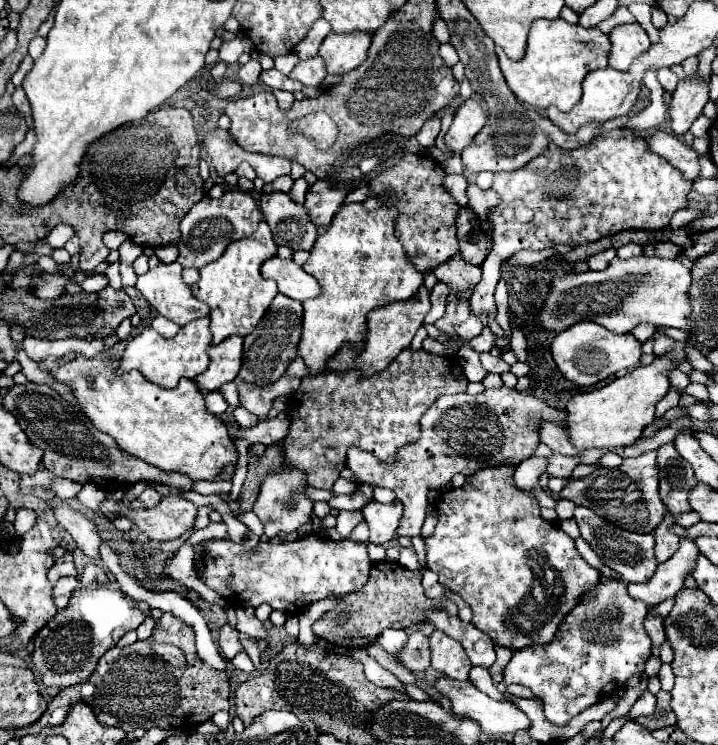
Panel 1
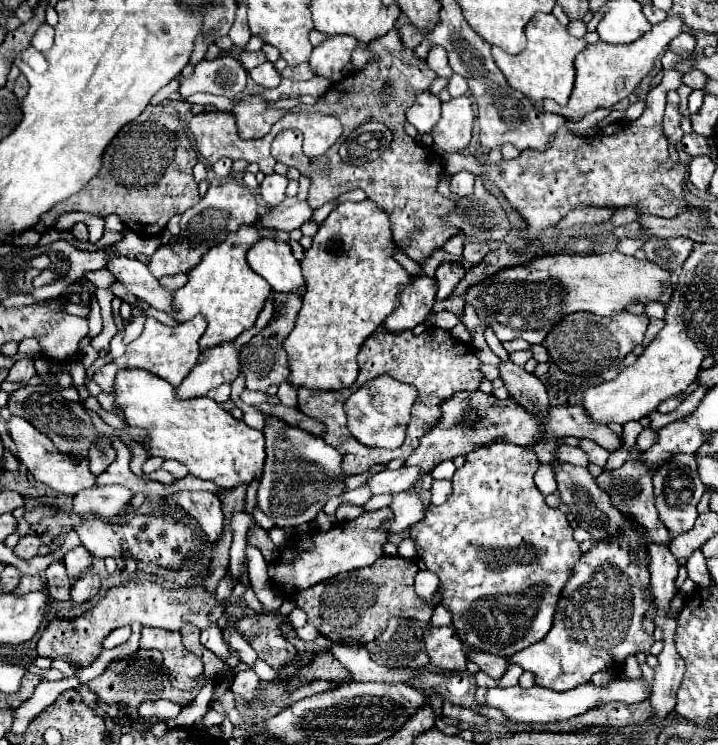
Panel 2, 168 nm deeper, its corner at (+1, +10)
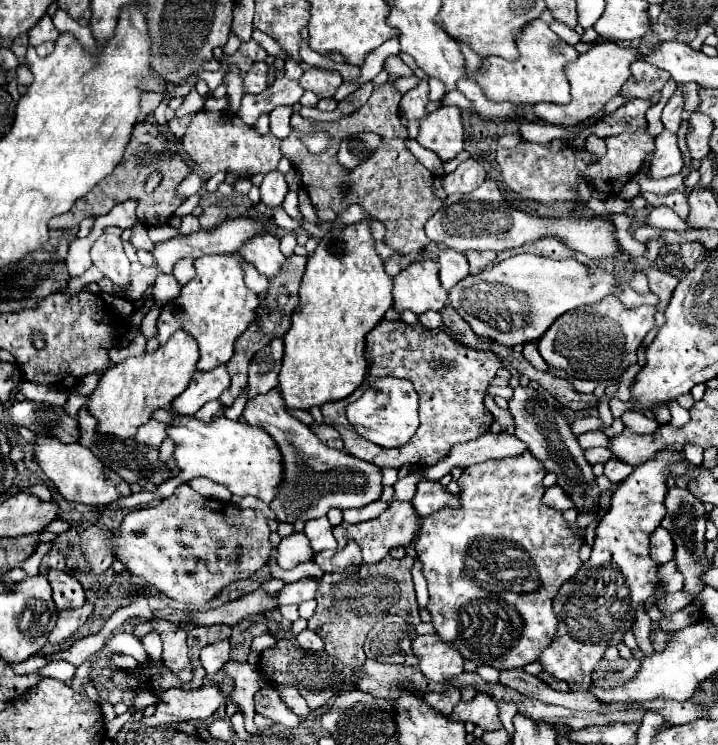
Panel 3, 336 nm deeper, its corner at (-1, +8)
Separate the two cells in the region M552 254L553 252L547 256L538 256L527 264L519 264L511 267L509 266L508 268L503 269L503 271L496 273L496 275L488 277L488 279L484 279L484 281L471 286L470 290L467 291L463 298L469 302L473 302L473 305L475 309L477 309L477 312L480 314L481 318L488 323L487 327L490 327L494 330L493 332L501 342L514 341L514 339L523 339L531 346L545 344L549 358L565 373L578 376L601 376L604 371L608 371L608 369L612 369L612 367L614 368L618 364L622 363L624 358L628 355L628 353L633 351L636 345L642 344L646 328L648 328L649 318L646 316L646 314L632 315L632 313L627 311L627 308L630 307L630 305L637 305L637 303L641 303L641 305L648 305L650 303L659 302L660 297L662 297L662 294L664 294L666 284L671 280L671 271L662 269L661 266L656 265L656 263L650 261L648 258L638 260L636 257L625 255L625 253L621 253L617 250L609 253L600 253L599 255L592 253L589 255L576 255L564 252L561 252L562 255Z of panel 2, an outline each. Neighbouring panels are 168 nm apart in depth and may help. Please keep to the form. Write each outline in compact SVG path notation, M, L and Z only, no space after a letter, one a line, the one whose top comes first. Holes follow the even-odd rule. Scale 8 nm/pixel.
M612 251L589 255L561 252L562 255L538 256L527 264L509 266L480 283L474 284L463 296L473 302L481 318L487 322L487 327L493 329L501 342L523 339L531 346L545 344L545 339L566 315L577 312L587 312L600 317L612 318L617 313L626 312L630 305L648 305L659 302L664 294L666 284L671 280L671 271L662 269L648 258L638 260L620 251Z
M629 311L617 313L617 316L612 318L587 312L572 313L566 315L548 333L545 346L549 358L565 373L601 376L604 371L622 363L636 345L642 344L648 324L649 318L646 314L632 315Z

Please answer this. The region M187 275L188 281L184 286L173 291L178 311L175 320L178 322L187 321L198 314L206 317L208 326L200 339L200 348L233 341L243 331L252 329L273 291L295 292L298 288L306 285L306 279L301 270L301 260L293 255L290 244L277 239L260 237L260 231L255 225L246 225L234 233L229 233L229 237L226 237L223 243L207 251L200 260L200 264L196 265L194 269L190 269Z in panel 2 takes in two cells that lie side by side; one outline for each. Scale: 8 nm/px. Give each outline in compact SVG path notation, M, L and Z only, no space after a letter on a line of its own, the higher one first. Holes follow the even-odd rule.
M246 225L229 233L223 243L207 251L200 264L188 271L188 281L184 286L173 291L178 311L176 321L187 321L198 314L206 317L208 326L200 339L200 348L233 341L243 331L252 329L264 304L273 294L270 284L257 275L247 261L247 251L260 239L260 231L255 225Z
M261 237L247 251L247 261L273 291L295 292L306 285L301 260L293 255L290 244L285 241Z

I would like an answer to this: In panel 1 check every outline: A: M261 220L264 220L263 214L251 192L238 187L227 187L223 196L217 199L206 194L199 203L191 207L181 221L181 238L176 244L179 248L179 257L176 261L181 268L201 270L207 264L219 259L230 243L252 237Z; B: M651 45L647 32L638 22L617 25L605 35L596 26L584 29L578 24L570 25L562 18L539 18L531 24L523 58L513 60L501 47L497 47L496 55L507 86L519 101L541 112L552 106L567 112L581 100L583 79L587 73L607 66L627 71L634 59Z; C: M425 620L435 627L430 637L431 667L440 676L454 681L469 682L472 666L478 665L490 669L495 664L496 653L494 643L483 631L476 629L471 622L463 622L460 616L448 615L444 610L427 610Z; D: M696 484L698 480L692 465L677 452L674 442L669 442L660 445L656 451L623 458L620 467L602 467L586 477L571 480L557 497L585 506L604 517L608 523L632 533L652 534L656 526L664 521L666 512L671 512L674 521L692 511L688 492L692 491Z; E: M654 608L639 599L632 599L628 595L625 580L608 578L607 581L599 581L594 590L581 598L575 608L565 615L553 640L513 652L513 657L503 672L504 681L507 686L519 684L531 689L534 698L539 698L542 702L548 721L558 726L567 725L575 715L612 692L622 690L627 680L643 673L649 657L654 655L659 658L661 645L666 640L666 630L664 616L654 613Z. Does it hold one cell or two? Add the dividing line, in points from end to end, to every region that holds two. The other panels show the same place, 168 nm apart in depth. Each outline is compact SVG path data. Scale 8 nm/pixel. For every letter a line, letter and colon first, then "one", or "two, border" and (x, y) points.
A: one
B: two, border (608, 35), (610, 42), (607, 53), (608, 65)
C: two, border (435, 629), (442, 630), (448, 636), (454, 638), (465, 651), (472, 665)
D: two, border (656, 451), (657, 488), (660, 500), (664, 504), (666, 511)
E: two, border (648, 606), (647, 613), (643, 617), (642, 627), (651, 641), (652, 654)

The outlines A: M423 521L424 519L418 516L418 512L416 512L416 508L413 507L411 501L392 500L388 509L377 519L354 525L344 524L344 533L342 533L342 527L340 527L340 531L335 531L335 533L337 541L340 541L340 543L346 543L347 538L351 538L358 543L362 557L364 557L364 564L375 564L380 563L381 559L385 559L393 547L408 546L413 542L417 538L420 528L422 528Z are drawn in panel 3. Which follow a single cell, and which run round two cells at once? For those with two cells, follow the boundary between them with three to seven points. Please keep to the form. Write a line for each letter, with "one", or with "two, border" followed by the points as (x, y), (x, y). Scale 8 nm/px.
A: one

